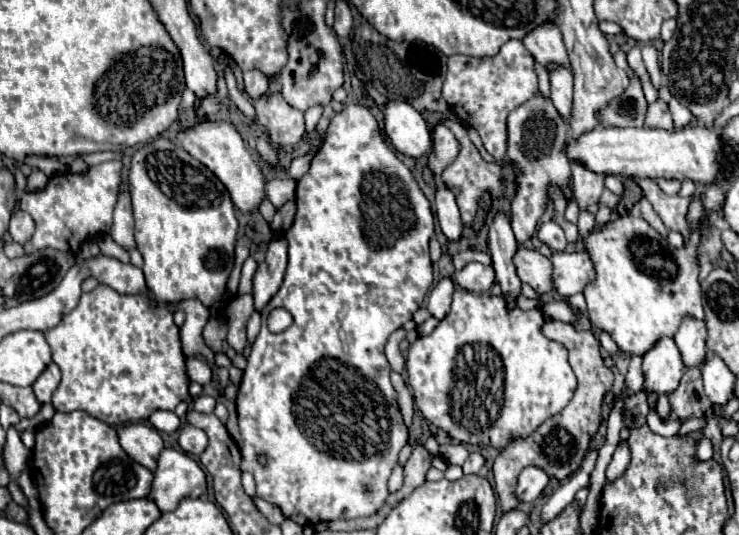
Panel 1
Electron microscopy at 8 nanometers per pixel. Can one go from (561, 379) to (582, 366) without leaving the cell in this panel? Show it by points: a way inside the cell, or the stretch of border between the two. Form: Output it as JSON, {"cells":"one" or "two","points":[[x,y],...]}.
{"cells":"two","points":[[565,407],[573,398],[578,382],[569,364],[567,349],[563,346]]}

